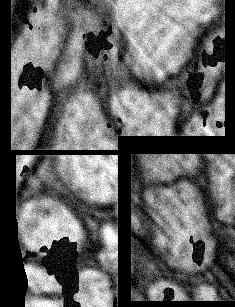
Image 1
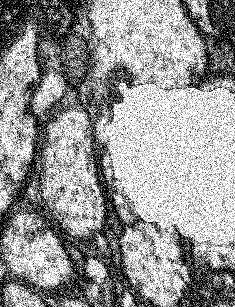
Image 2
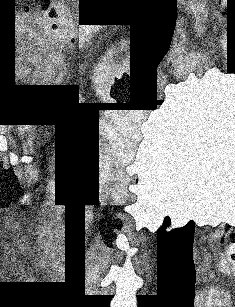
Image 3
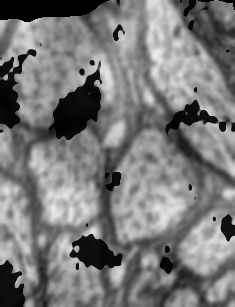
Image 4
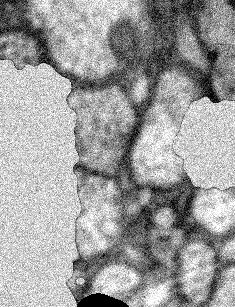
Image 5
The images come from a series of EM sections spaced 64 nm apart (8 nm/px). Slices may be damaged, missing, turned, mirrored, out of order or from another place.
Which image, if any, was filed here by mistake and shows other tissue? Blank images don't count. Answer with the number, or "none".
none

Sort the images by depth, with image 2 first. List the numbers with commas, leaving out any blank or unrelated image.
2, 5, 1, 3, 4

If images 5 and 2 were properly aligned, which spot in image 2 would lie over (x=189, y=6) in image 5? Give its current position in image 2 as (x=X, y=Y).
(x=53, y=47)

